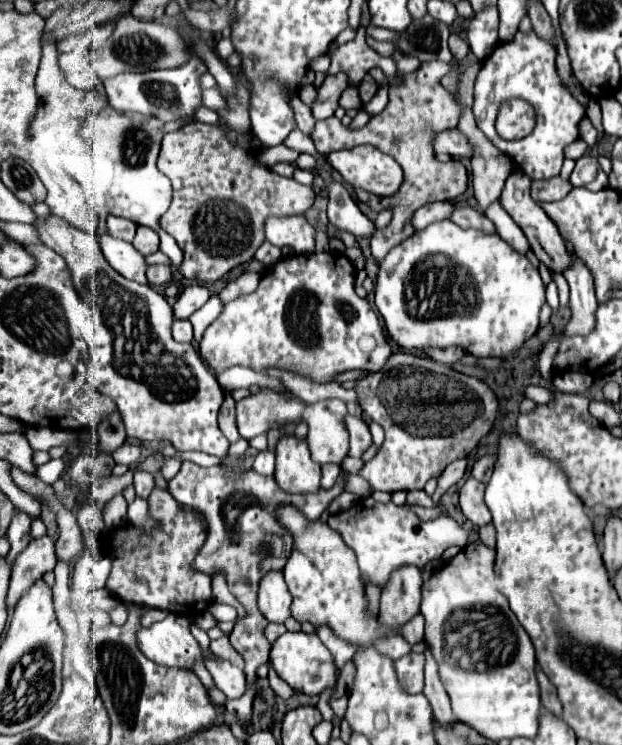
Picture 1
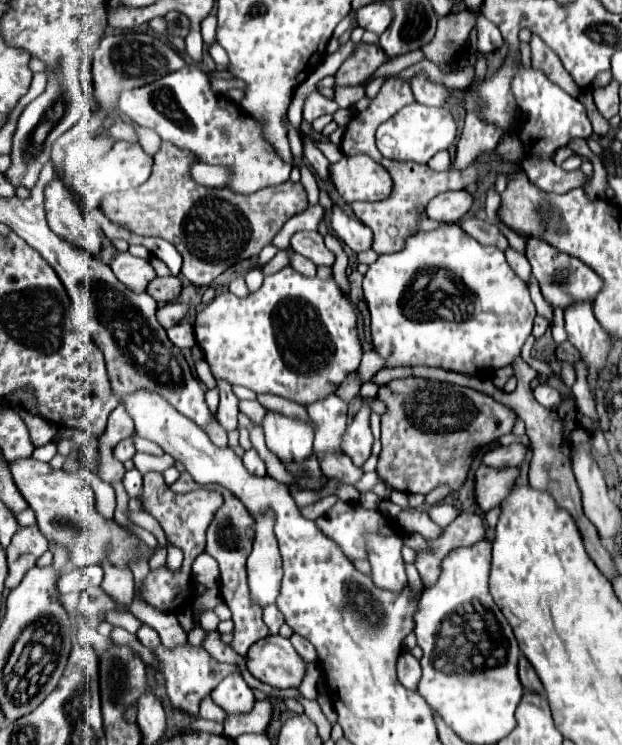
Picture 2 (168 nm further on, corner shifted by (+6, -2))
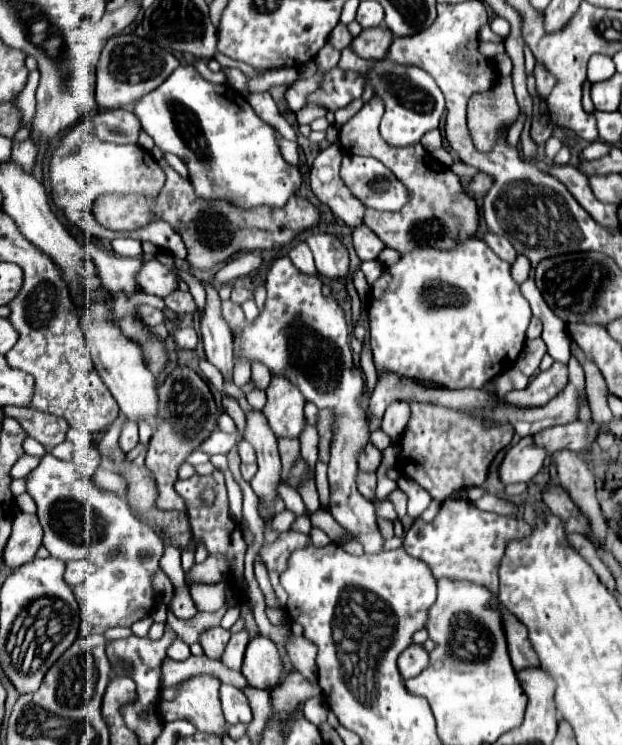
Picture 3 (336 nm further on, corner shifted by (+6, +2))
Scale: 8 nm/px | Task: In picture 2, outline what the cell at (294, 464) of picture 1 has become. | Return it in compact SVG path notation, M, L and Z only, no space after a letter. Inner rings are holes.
M268 412L262 422L262 428L268 450L276 454L282 464L300 464L312 454L314 432L304 422L286 418L278 412Z

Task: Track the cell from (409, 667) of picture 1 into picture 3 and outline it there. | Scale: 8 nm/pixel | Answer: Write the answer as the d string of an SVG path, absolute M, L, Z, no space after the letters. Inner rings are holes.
M410 644L398 658L398 670L404 680L418 676L428 666L428 650L422 644Z

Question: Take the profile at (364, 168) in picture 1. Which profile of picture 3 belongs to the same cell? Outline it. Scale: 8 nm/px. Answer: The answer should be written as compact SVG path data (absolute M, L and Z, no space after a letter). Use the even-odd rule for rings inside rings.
M344 154L340 178L358 200L374 210L396 212L410 200L406 186L376 158Z

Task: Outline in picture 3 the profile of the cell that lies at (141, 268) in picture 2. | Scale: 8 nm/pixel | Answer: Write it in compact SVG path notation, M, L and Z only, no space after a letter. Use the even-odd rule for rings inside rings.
M156 258L146 260L140 274L138 274L138 284L146 294L154 294L158 298L166 298L168 294L178 290L178 274L170 268L166 268L162 262Z

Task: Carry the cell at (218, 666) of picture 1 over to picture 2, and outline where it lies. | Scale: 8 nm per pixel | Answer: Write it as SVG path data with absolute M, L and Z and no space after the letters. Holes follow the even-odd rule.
M230 674L226 676L214 690L212 690L212 700L228 714L234 712L248 712L256 698L252 688L242 680L240 674Z

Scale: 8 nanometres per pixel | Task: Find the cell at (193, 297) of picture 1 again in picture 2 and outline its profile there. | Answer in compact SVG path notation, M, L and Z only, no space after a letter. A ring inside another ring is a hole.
M170 302L170 304L164 304L162 308L158 308L156 316L158 316L158 320L162 322L164 328L170 328L170 326L178 324L180 320L184 320L188 308L190 306L186 302Z

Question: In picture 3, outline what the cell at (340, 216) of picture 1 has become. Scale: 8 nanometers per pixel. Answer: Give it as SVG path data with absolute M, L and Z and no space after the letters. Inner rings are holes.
M366 226L354 228L352 232L354 238L354 248L356 254L360 256L360 260L376 260L380 256L380 252L386 248L384 242L380 242L380 238L376 238L376 234L372 234L372 230L368 230Z

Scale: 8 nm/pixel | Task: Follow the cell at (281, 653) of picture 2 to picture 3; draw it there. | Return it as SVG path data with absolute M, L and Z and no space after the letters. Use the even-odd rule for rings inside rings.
M254 636L252 642L248 642L240 672L252 688L274 688L282 676L282 662L274 642L266 636Z

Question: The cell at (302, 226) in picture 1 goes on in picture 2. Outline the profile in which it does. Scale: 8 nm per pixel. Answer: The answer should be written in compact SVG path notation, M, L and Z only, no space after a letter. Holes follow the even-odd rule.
M296 232L290 240L290 248L306 258L310 258L316 266L332 266L334 254L324 246L322 234L318 232Z

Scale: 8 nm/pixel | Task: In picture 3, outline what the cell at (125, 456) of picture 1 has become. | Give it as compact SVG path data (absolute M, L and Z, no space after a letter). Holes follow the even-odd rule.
M126 420L122 430L120 430L120 438L118 438L118 444L124 452L130 452L136 444L138 444L138 424L132 422L132 420Z

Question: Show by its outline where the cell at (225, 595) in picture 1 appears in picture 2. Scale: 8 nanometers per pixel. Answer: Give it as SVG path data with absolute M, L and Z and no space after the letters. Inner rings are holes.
M200 554L194 564L192 564L192 576L198 584L204 584L206 588L214 588L218 586L218 562L208 556L208 554ZM204 574L204 576L200 576Z

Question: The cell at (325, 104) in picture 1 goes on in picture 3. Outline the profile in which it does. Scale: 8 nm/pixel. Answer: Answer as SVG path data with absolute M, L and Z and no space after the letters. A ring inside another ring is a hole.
M376 26L376 28L366 28L360 32L360 36L354 38L352 48L360 58L382 58L386 56L390 44L394 40L394 34L386 26Z

